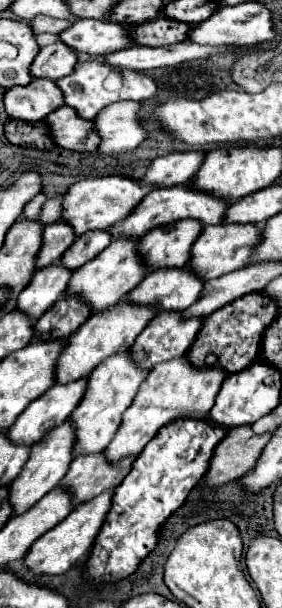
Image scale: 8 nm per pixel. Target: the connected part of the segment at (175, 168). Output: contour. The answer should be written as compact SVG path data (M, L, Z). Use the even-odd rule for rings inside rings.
M172 152L150 162L140 184L154 188L168 188L172 184L186 184L202 164L204 152Z

